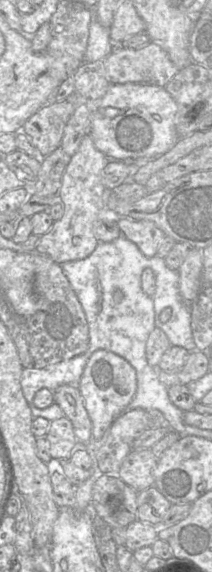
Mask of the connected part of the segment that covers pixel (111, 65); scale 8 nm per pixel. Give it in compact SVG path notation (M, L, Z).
M153 42L137 50L115 46L104 63L111 84L165 87L179 72L167 52Z

